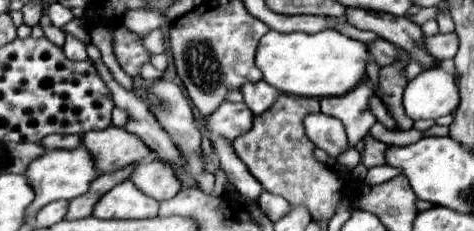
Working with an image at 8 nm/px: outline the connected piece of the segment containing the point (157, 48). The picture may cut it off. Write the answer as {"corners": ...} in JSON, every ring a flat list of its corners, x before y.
{"corners":[[153,30,147,38,145,38,145,44,147,48,153,52,153,54,163,54,165,52,165,36,161,30]]}

